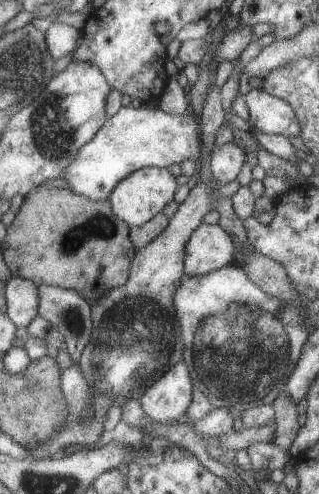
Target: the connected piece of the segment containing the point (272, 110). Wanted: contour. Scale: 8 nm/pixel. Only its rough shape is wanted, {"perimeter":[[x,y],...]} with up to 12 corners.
{"perimeter":[[264,88],[245,100],[255,131],[287,138],[303,126],[287,100]]}

